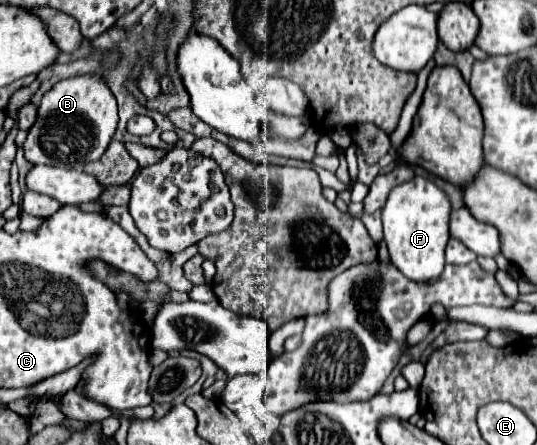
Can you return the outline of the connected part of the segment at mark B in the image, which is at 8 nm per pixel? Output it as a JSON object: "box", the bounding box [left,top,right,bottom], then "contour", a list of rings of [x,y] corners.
{"box":[23,74,117,170],"contour":[[[81,74],[57,82],[37,108],[37,120],[23,144],[29,164],[49,164],[81,170],[87,162],[103,156],[117,130],[117,104],[101,74]]]}

